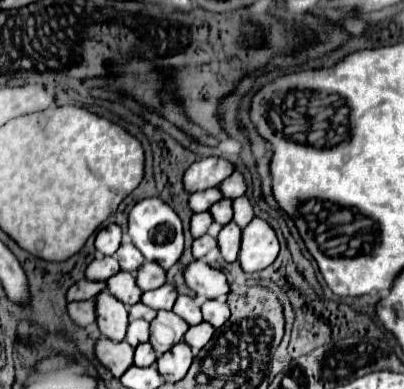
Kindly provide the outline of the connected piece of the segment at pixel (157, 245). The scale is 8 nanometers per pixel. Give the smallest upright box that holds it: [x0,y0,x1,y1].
[129,198,183,268]

